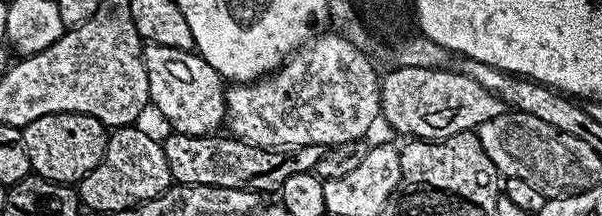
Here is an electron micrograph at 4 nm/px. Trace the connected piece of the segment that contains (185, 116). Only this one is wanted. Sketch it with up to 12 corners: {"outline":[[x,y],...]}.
{"outline":[[143,50],[149,101],[179,134],[227,122],[226,79],[193,50]]}

